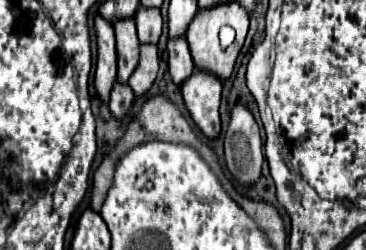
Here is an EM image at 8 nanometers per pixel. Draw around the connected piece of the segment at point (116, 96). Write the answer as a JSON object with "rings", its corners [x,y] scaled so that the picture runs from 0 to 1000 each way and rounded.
{"rings":[[[317,328],[301,376],[301,448],[311,456],[311,472],[333,480],[339,464],[350,464],[350,448],[361,440],[361,416],[366,416],[366,376],[355,344],[333,344]]]}

